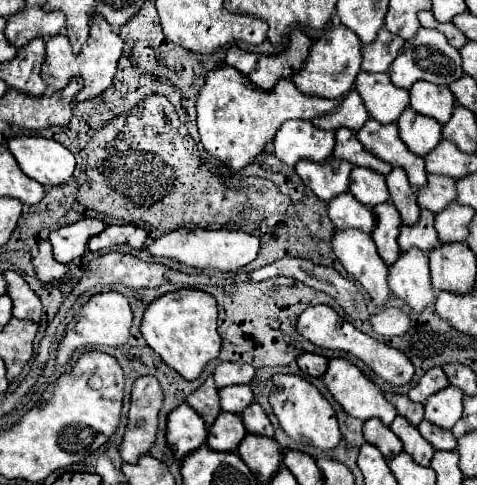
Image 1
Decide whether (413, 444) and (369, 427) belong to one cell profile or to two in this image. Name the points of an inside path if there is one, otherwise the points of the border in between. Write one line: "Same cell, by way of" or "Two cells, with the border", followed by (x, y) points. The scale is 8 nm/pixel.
Two cells, with the border (390, 426), (390, 428), (393, 430), (393, 433), (395, 433), (395, 435), (397, 435), (397, 437), (403, 442), (404, 450)

